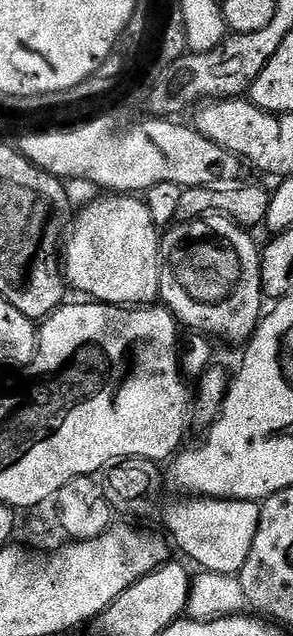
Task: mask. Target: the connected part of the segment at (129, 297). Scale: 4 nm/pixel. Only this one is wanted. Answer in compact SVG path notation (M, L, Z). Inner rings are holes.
M104 196L108 198L96 198L80 215L76 218L76 223L71 223L70 233L66 238L66 245L62 250L62 273L66 279L67 285L72 286L76 290L81 290L81 295L87 296L89 299L97 302L111 302L114 306L131 306L133 304L152 304L159 299L160 296L160 240L161 231L154 224L154 220L150 220L150 212L146 208L146 204L136 196Z

